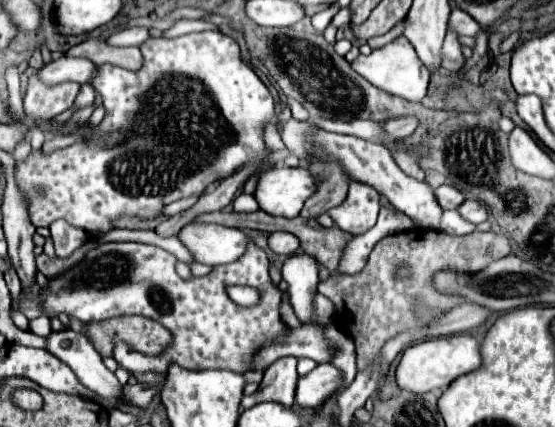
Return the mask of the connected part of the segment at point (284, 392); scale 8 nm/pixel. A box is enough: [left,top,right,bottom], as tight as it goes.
[242,357,296,407]

